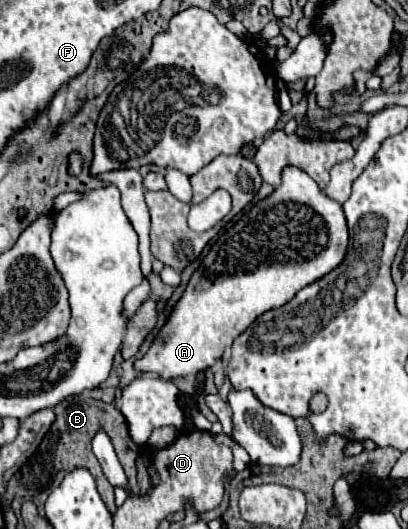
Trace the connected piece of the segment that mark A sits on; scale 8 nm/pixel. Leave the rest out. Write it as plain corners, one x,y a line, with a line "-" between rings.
284,168
284,172
282,172
282,184
280,184
268,198
264,198
264,200
260,200
256,206
252,206
252,208
246,212
246,216
242,216
236,224
232,224
226,232
222,232
222,236
218,236
218,238
214,240
214,244
212,244
210,254
208,254
206,260
210,260
212,266
220,266
220,268
222,268
222,266
228,266
228,268
222,268
222,272
212,272
212,268
206,266
206,268
200,268
200,270
196,270
196,272
192,274
192,278
190,278
190,282
188,282
188,288
186,288
186,294
184,294
182,300
178,302
176,310
172,311
168,320
169,323
166,323
161,328
161,331
145,356
135,362
135,368
141,372
158,374
164,380
172,380
172,378
186,376
186,374
192,374
192,376
194,376
196,372
206,370
208,366
212,366
212,364
224,354
224,350
234,342
234,338
236,338
240,332
244,332
260,314
264,314
266,310
283,306
288,300
294,298
294,294
296,294
298,290
302,290
304,286
308,286
308,284
316,282
318,278
326,276
330,270
334,270
334,266
340,266
340,264
342,264
342,258
346,256
346,246
348,246
348,226
346,226
346,218
344,218
342,206
340,206
338,202
330,200
326,194
322,194
320,188
318,188
318,184
316,184
306,172
302,172
302,170
298,170
298,168

